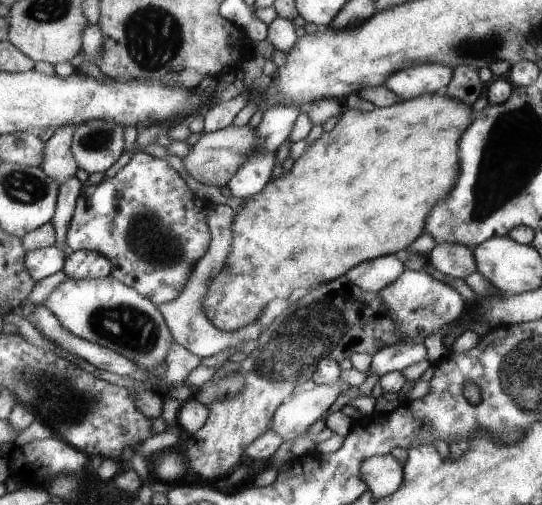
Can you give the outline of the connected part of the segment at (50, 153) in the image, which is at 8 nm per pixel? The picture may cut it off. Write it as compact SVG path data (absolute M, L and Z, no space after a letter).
M64 126L55 130L55 134L45 142L42 150L42 164L40 168L52 180L56 180L58 185L63 184L76 175L78 164L74 159L71 145L73 135L77 128L74 126Z

